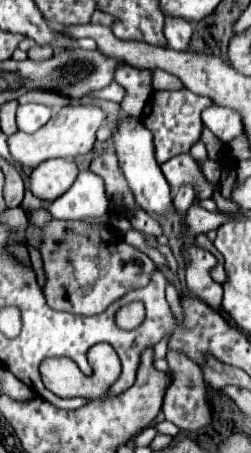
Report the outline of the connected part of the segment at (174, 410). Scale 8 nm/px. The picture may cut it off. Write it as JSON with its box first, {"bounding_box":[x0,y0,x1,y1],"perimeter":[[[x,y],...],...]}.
{"bounding_box":[162,351,212,431],"perimeter":[[[178,351],[168,353],[166,359],[170,365],[170,373],[172,373],[172,383],[166,391],[164,405],[162,405],[166,421],[172,421],[182,431],[198,431],[198,429],[210,425],[212,423],[212,407],[208,403],[208,389],[206,389],[202,369],[196,363],[190,363],[190,359],[186,359]]]}

